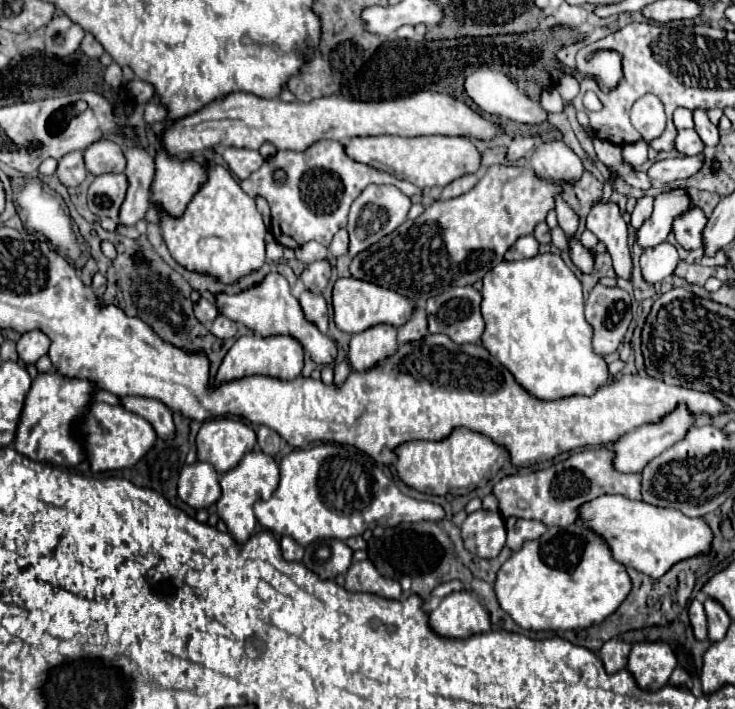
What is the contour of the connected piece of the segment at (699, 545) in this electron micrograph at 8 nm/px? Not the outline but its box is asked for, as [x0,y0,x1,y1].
[577,494,713,578]

